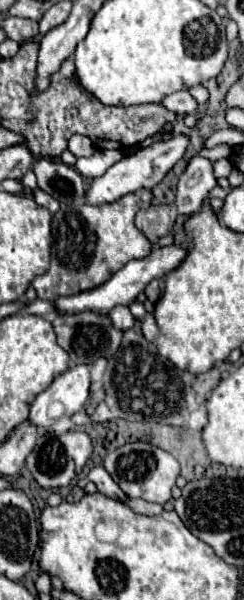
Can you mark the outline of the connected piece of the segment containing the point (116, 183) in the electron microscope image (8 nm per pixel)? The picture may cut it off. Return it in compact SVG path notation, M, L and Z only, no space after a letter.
M173 134L173 138L167 140L167 142L155 142L155 144L147 146L147 148L139 148L137 152L133 152L133 154L125 156L123 160L115 162L103 176L93 178L91 184L87 186L85 202L91 204L91 206L101 206L101 204L117 202L125 194L131 194L131 192L137 192L137 190L143 190L143 188L149 188L151 190L183 158L183 154L187 150L187 144L189 144L187 136Z

